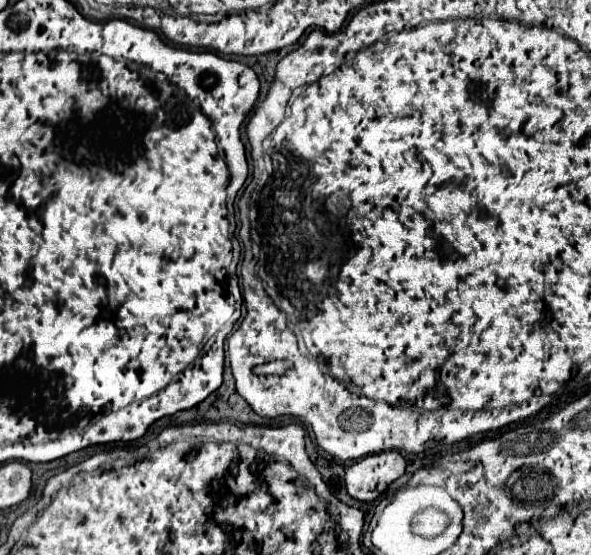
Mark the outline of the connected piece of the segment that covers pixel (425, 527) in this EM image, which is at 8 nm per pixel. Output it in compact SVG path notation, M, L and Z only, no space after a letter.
M428 507L418 513L418 517L414 519L412 525L414 525L414 533L424 535L424 537L434 537L446 529L448 517L442 515L438 509Z

